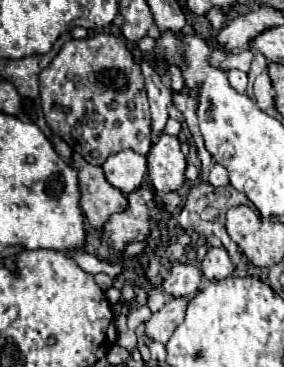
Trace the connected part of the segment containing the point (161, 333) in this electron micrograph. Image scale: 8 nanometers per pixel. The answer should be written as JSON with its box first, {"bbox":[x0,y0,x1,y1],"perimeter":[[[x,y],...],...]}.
{"bbox":[146,297,190,345],"perimeter":[[[190,297],[170,299],[158,313],[154,313],[146,321],[146,335],[152,337],[154,341],[160,341],[160,343],[166,345],[170,335],[174,333],[174,329],[182,323],[188,303],[190,303]]]}

